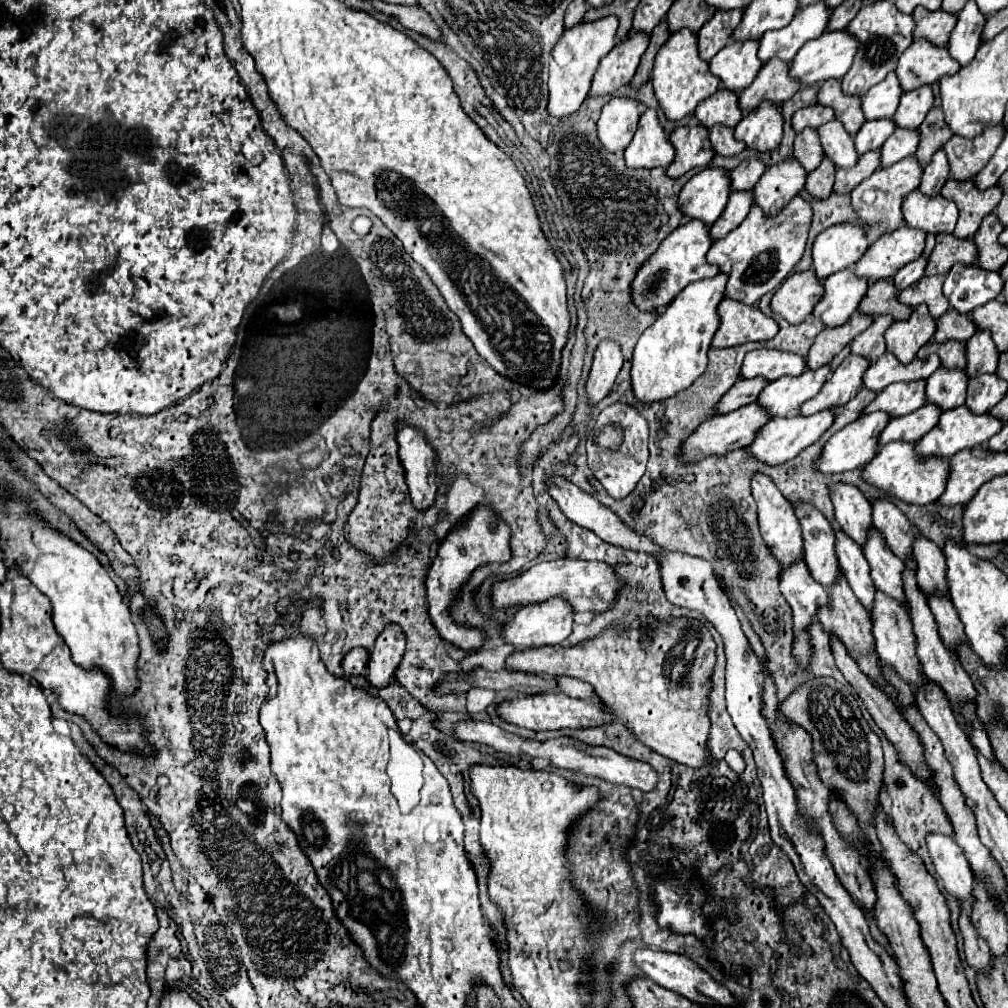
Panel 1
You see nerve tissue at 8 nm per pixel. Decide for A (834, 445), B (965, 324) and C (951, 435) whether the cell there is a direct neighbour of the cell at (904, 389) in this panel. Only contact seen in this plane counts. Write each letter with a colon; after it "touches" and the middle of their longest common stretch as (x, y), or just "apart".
A: touches (879, 410)
B: apart
C: apart

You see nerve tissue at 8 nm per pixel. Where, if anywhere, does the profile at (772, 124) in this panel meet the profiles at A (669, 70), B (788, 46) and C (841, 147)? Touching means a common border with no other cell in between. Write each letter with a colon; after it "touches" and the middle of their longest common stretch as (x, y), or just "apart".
A: apart
B: apart
C: apart

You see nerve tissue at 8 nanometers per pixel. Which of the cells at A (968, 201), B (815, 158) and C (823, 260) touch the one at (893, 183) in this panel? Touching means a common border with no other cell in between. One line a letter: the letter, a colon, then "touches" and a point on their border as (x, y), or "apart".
A: apart
B: apart
C: touches (862, 225)

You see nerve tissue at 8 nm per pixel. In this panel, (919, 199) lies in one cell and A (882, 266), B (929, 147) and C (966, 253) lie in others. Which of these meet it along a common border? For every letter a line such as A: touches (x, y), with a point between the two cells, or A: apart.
A: touches (916, 228)
B: apart
C: touches (944, 233)

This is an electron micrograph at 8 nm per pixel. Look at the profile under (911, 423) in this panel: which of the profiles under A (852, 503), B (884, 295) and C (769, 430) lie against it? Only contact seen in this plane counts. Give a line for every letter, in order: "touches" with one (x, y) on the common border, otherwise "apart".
A: apart
B: apart
C: apart

